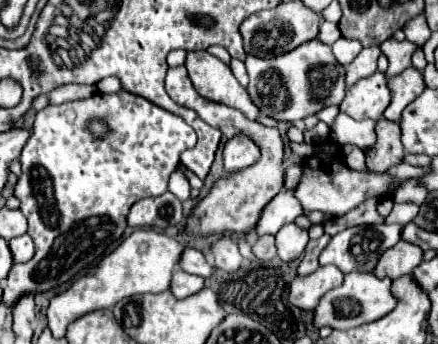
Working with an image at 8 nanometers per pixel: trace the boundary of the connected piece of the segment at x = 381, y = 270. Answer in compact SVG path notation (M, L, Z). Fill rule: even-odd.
M398 241L394 247L384 251L384 255L380 257L380 261L376 263L372 273L376 277L398 279L400 275L412 273L412 269L420 263L422 263L422 249L412 243Z

